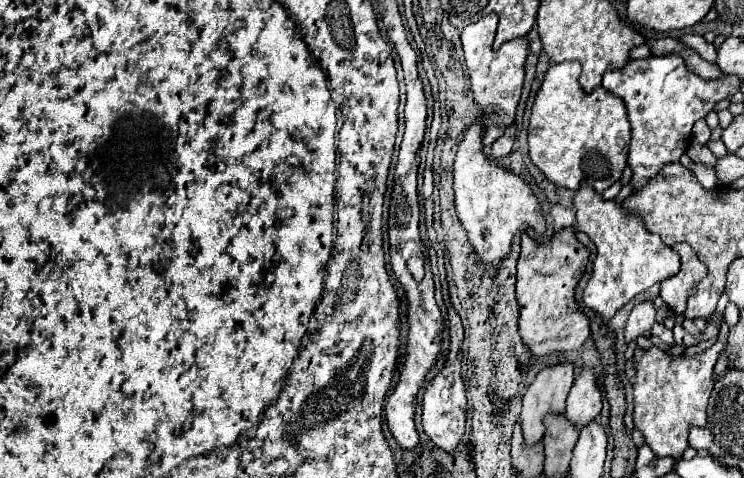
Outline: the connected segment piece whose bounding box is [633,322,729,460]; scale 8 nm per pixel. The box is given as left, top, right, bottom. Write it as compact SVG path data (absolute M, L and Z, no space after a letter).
M727 324L719 328L719 338L717 342L705 350L703 354L695 358L671 358L667 352L659 348L649 348L649 350L637 350L633 356L633 366L635 366L635 378L633 378L633 424L635 430L639 430L645 438L645 444L651 446L651 450L663 458L671 456L675 460L683 458L683 452L687 450L687 434L691 426L703 428L707 424L707 400L713 390L711 374L713 366L721 354L721 350L727 344Z

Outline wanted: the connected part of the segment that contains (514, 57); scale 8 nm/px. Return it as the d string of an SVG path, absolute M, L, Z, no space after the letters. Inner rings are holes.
M489 14L483 20L463 28L463 32L461 32L465 64L467 64L469 78L471 78L471 92L483 114L483 120L485 120L485 132L483 132L485 148L489 148L503 134L503 130L509 124L513 124L513 120L515 120L515 110L517 110L517 104L521 98L521 86L523 86L523 78L525 78L523 64L525 64L525 58L529 52L525 38L511 40L511 42L503 44L497 52L493 52L491 44L495 38L495 30L497 30L497 18L493 14Z

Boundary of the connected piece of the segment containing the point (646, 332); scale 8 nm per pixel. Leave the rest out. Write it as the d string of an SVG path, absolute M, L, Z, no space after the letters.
M643 302L643 304L637 304L629 318L627 320L627 326L625 326L625 340L631 342L639 336L651 336L650 330L656 322L656 309L653 308L651 302Z

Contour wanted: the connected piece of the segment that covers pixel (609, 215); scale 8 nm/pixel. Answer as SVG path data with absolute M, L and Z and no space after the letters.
M587 182L575 194L577 208L577 228L585 232L597 248L597 258L593 264L591 280L585 286L583 302L591 308L603 324L607 324L617 310L621 310L627 302L631 302L639 292L645 292L657 282L663 282L679 272L679 254L661 242L657 234L645 230L639 218L621 210L613 200L603 200Z

